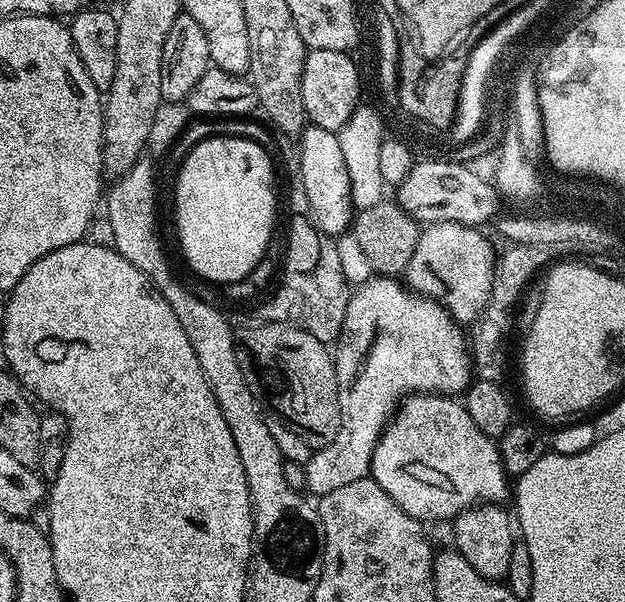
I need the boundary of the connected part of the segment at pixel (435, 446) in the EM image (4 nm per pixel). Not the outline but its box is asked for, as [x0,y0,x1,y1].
[369,394,512,524]

